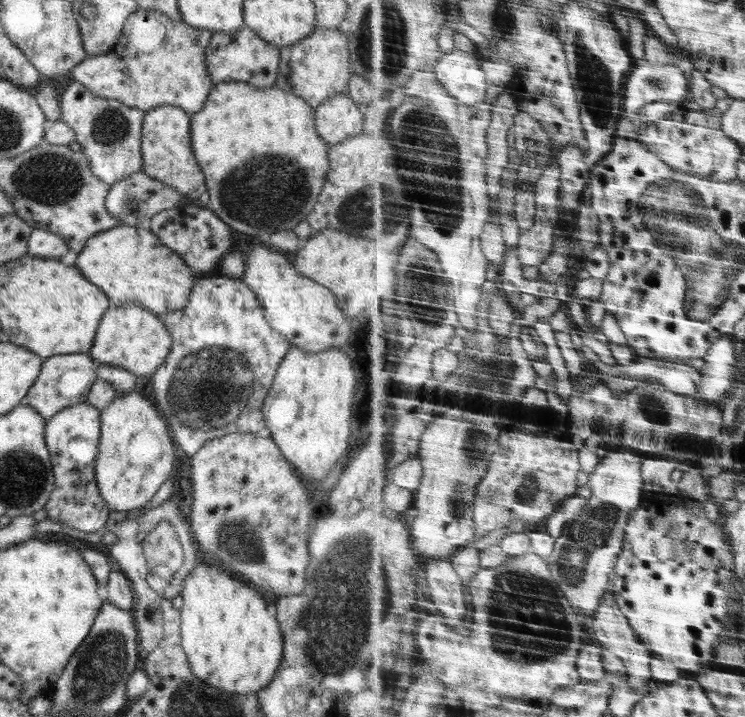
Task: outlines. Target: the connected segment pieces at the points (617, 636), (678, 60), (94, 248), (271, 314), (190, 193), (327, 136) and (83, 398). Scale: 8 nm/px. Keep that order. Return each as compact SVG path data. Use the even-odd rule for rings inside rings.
M611 588L604 594L604 602L594 620L594 630L608 650L624 658L632 688L644 688L652 680L652 652L638 640L626 614L622 614L618 600L614 600Z
M651 33L645 40L645 59L650 63L662 62L663 65L674 65L686 72L693 73L693 60L683 47L672 48L662 38Z
M120 225L91 236L86 241L84 248L78 253L74 266L77 266L92 284L104 290L106 296L110 298L112 306L141 305L142 308L156 316L184 308L188 302L191 288L198 280L198 276L183 261L183 258L162 244L158 236L144 226Z
M265 242L263 244L256 243L245 261L245 273L242 276L242 281L250 287L250 290L261 302L266 322L276 332L285 336L291 345L297 346L304 352L316 353L327 348L342 349L342 346L348 342L352 318L346 316L341 308L338 308L336 297L329 288L314 282L311 278L306 278L293 267L291 255L275 251Z
M174 106L150 108L144 116L141 131L141 170L154 180L160 180L180 192L187 202L202 203L206 197L207 186L204 173L194 157L190 132L191 118Z
M346 93L332 96L314 109L318 136L332 147L360 134L364 126L364 108L356 105Z
M89 353L50 356L43 360L40 374L19 404L32 407L47 421L63 408L87 402L88 389L97 379L97 366Z

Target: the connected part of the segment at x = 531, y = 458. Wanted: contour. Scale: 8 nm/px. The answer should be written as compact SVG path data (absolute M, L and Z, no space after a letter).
M516 430L504 434L500 446L502 450L494 454L489 473L481 482L475 500L476 540L506 528L511 522L522 521L535 527L578 492L580 450L572 442L556 440L551 432L542 438L532 432Z

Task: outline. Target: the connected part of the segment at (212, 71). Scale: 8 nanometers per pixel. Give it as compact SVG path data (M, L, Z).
M246 25L237 31L216 31L205 50L206 70L214 85L238 81L268 89L276 83L280 64L279 50L280 47L268 44Z

